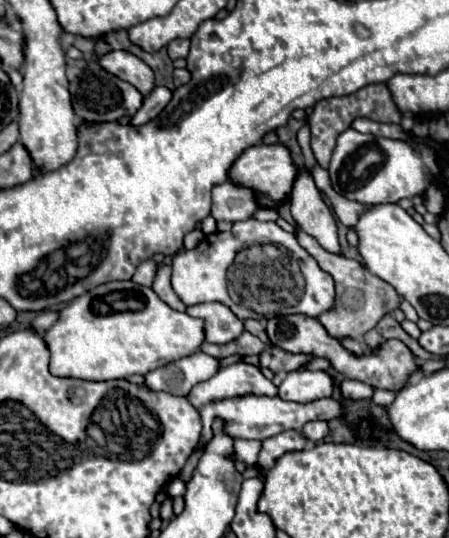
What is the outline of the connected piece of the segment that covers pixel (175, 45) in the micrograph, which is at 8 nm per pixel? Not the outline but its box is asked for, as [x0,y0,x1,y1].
[168,39,190,59]

